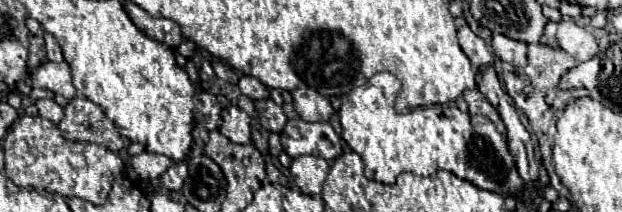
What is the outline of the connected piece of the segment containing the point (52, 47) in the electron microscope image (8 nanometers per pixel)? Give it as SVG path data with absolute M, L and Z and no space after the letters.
M46 32L46 34L44 34L44 42L46 42L46 56L48 56L48 60L52 60L52 62L62 62L62 50L60 50L56 38Z

